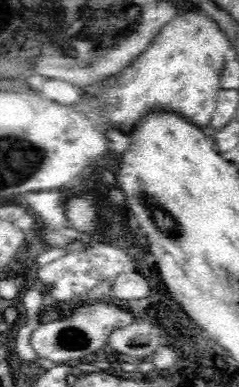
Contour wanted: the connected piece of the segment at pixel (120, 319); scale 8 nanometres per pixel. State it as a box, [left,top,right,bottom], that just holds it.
[30,300,135,365]

